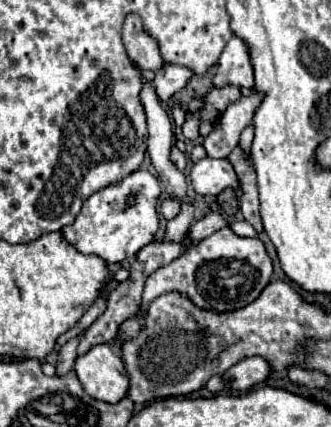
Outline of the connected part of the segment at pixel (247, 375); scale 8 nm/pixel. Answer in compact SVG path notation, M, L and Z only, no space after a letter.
M249 357L245 361L239 361L231 369L223 373L229 393L249 391L251 387L263 383L269 377L269 365L263 357Z

